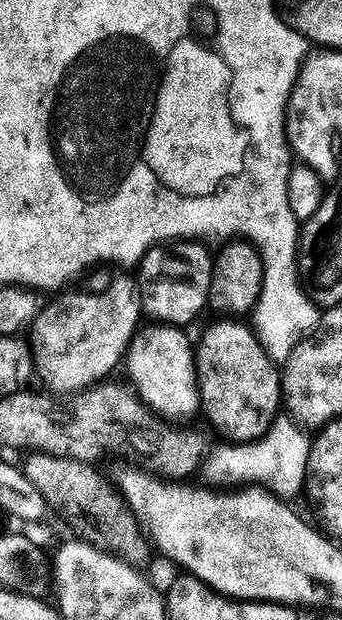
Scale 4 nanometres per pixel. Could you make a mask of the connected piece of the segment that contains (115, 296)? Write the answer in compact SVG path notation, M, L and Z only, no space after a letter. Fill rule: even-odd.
M127 279L117 280L100 295L67 294L52 298L55 300L40 310L29 328L29 346L38 378L40 375L49 390L64 397L114 376L111 374L122 359L124 362L141 320L140 300L135 297L134 285Z

